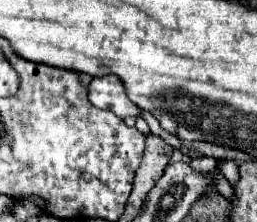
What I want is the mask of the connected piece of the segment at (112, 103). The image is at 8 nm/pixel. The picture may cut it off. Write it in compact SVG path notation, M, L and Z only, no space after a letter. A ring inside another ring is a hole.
M116 75L96 77L88 85L88 99L98 109L108 109L116 113L120 119L134 115L140 117L140 109L128 99L122 81Z

